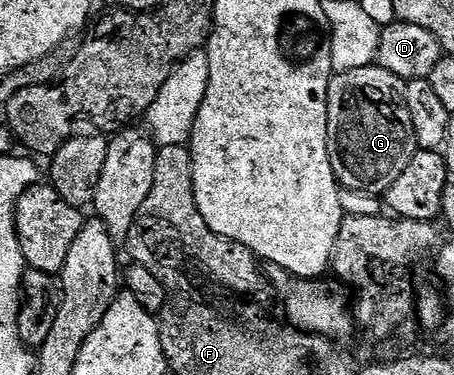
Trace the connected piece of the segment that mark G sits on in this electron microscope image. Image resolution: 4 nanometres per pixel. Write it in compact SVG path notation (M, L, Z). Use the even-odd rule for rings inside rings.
M373 64L366 68L354 68L345 74L333 73L328 89L328 151L332 157L336 181L345 191L387 195L394 180L406 172L406 164L414 160L417 149L414 124L404 99L404 86L402 80L394 76L394 72L385 66Z

